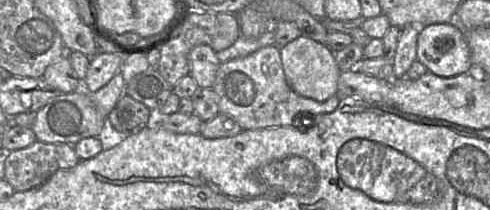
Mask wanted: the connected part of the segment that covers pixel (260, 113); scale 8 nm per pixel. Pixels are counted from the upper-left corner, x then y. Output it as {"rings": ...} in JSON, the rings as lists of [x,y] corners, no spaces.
{"rings":[[[276,45],[220,63],[212,89],[218,96],[219,111],[233,117],[243,130],[289,125],[304,130],[299,122],[303,117],[331,113],[343,98],[333,96],[326,101],[316,101],[296,94],[286,81],[280,47]]]}

